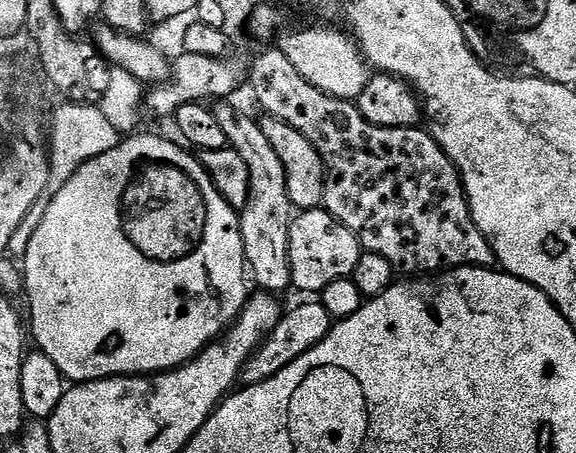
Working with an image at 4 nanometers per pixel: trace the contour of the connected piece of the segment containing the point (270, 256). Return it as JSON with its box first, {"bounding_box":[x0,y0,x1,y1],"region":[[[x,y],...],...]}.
{"bounding_box":[213,102,293,295],"region":[[[220,102],[213,109],[214,117],[217,119],[218,125],[224,130],[227,144],[231,149],[238,153],[245,167],[249,172],[249,197],[245,210],[240,212],[240,227],[242,229],[243,248],[245,249],[248,270],[250,271],[252,280],[257,281],[260,290],[268,294],[281,295],[287,287],[292,286],[291,267],[288,261],[288,235],[291,232],[291,220],[293,218],[291,202],[289,201],[289,193],[287,189],[287,174],[284,171],[284,165],[281,159],[274,152],[269,139],[265,137],[262,124],[249,117],[245,113],[239,113],[228,102]]]}

